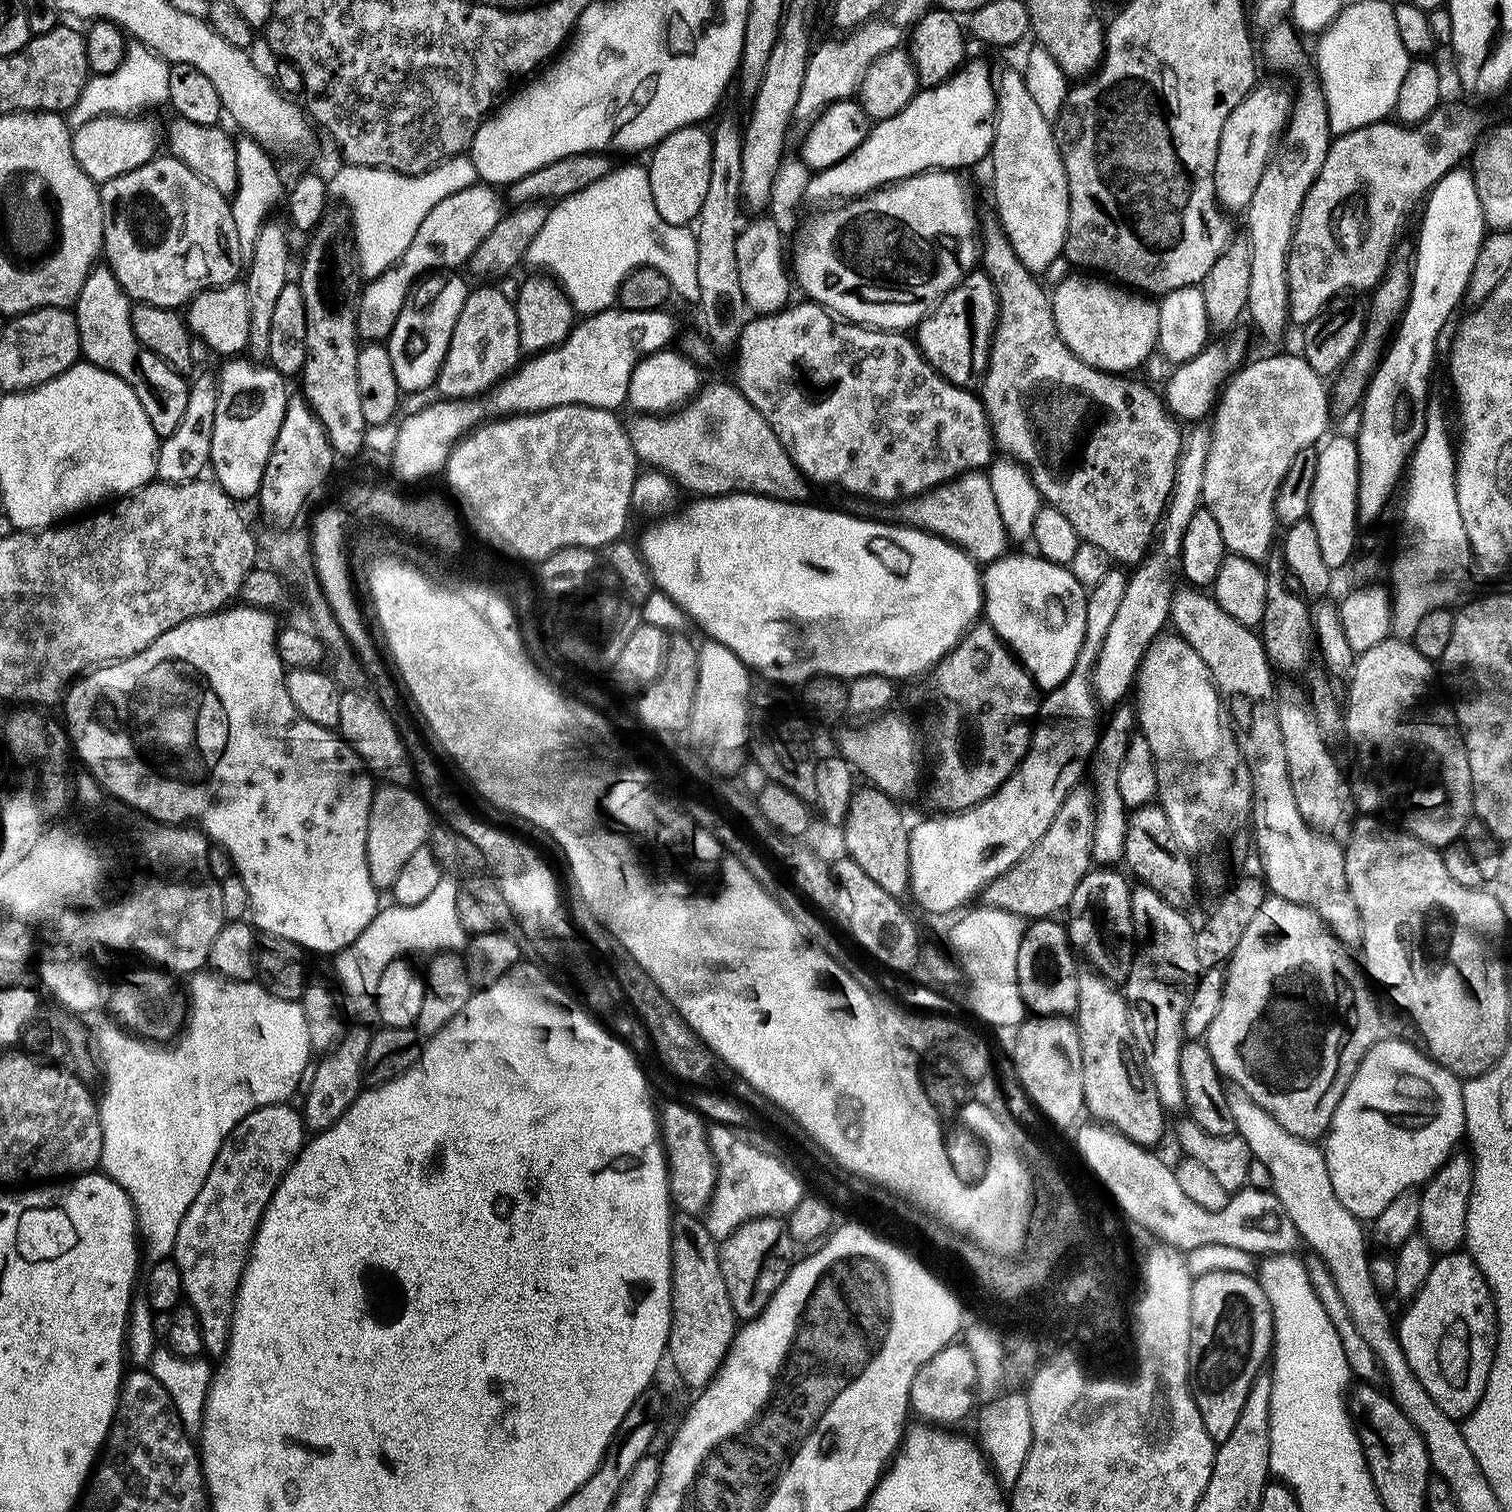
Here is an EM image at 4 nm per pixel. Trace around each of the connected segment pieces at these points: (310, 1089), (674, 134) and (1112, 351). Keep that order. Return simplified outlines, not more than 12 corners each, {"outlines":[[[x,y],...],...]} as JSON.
{"outlines":[[[349,1027],[315,1061],[302,1111],[334,1126],[365,1083],[369,1029]],[[680,127],[651,151],[648,198],[687,227],[709,190],[712,138]],[[1072,274],[1051,289],[1062,342],[1128,374],[1158,348],[1155,299]]]}

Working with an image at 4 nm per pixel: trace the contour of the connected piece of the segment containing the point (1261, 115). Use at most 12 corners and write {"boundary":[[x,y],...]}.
{"boundary":[[1260,82],[1230,110],[1216,202],[1243,213],[1288,127],[1293,97]]}

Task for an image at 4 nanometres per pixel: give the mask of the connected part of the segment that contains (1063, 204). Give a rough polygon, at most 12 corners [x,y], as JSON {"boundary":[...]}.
{"boundary":[[1019,71],[994,84],[992,196],[1034,274],[1061,259],[1068,183]]}

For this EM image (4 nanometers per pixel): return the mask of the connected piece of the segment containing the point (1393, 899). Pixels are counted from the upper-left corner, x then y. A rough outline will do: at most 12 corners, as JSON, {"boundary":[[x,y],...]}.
{"boundary":[[1355,821],[1362,968],[1434,1063],[1510,1046],[1495,891]]}

